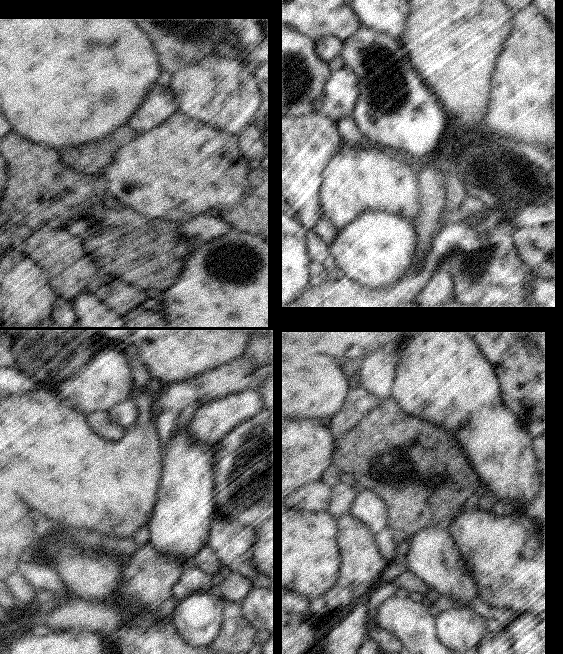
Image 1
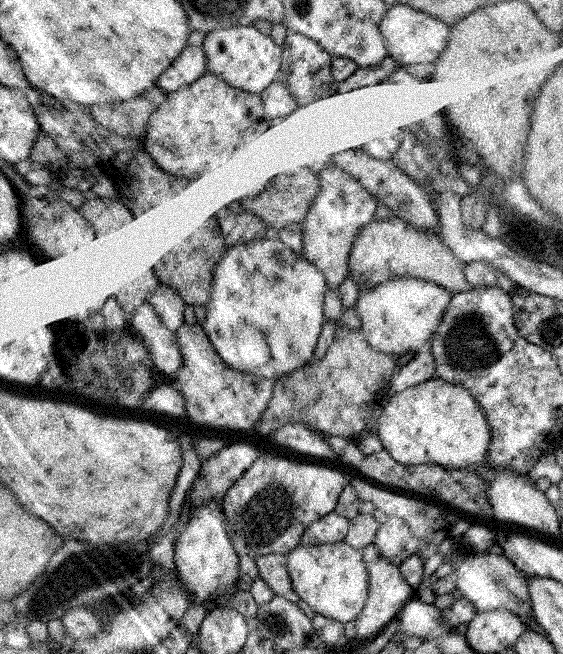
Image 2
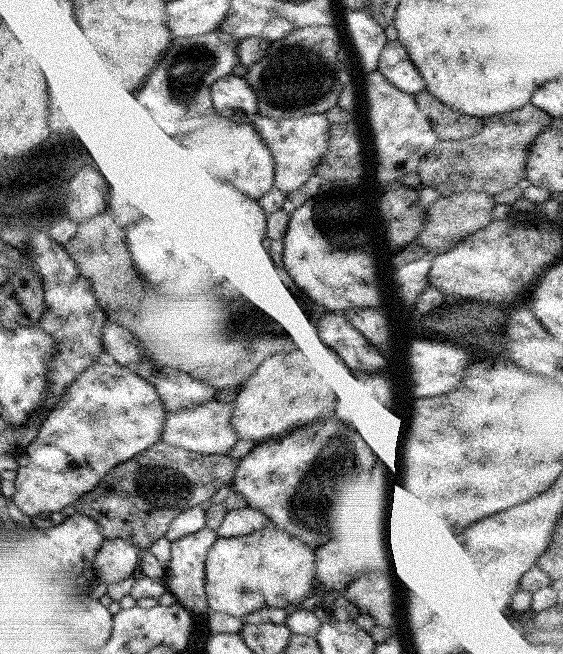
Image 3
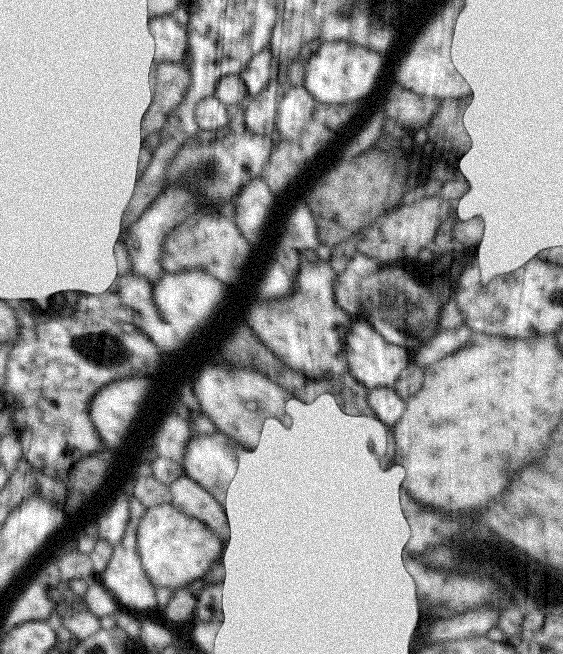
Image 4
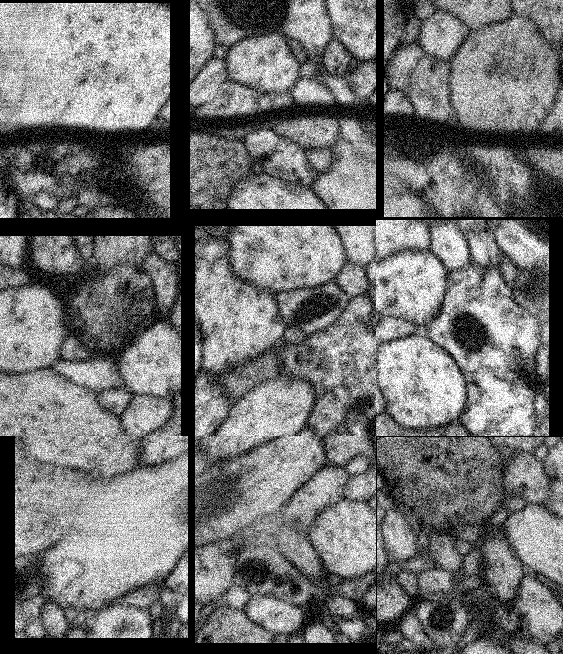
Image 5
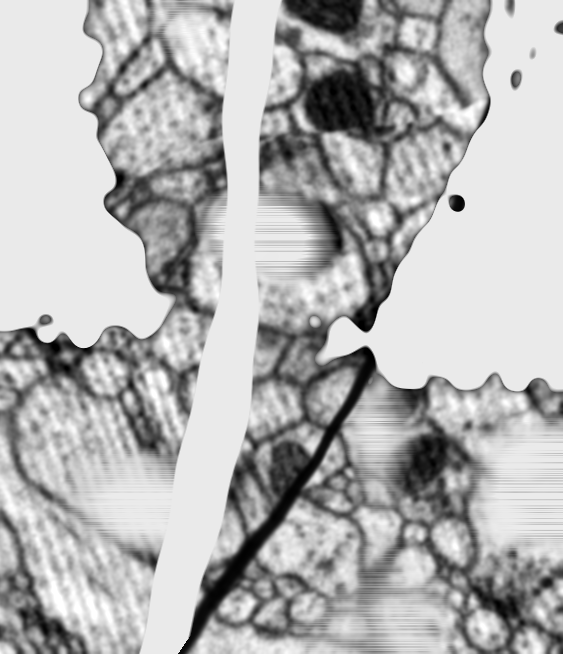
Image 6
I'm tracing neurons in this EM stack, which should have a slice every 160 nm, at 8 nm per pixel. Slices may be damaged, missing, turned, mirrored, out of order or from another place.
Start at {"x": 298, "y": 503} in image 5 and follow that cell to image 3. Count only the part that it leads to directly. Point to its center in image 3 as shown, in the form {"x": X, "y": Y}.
{"x": 238, "y": 522}

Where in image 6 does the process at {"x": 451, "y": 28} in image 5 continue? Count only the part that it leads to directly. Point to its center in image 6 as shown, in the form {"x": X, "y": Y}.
{"x": 421, "y": 35}

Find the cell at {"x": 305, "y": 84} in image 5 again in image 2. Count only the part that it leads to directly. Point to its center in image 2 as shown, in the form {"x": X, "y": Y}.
{"x": 280, "y": 101}

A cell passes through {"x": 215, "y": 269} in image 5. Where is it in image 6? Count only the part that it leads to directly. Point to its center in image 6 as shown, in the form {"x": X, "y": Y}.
{"x": 182, "y": 338}

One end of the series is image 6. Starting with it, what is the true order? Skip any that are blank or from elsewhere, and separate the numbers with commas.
6, 3, 1, 2, 4, 5

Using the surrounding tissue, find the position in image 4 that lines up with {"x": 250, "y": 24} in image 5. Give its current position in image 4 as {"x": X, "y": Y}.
{"x": 351, "y": 32}

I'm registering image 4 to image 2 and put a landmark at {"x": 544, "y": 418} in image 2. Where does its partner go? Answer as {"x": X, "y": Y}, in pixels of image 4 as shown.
{"x": 19, "y": 400}

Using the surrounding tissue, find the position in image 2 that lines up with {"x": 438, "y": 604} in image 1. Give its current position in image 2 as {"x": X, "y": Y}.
{"x": 466, "y": 602}

